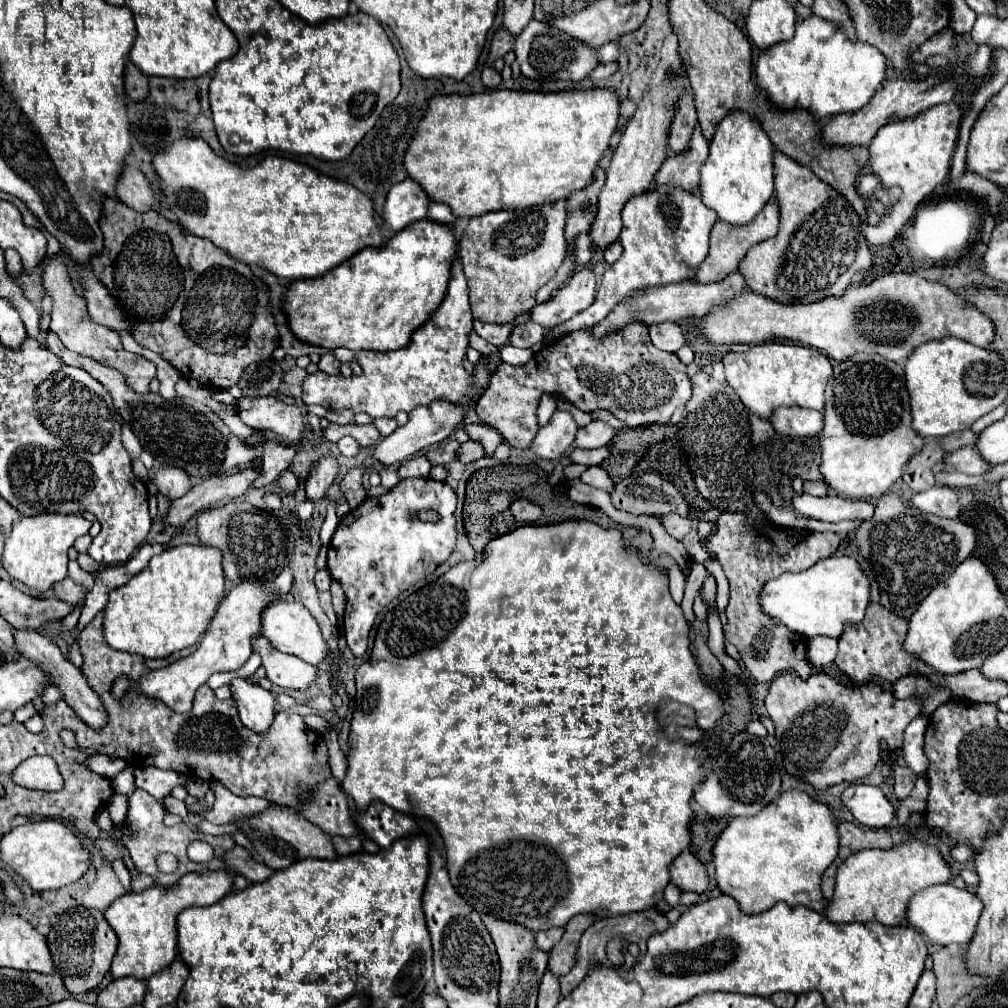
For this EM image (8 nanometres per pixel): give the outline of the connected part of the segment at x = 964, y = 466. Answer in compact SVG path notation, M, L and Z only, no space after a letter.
M964 446L964 448L958 448L958 450L944 456L944 468L942 470L976 476L976 474L984 474L988 468L990 468L990 464L980 458L980 454L974 446Z

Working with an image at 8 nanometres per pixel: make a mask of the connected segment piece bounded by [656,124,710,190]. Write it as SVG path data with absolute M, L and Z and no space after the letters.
M696 124L688 148L680 154L666 158L664 166L656 174L656 184L672 184L672 186L684 186L684 190L696 190L700 182L698 170L702 162L708 158L708 146L710 140L704 138L700 124Z

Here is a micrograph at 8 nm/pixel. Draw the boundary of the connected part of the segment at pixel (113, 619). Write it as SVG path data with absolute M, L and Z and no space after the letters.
M174 546L166 548L160 556L152 558L148 564L148 570L142 570L136 574L128 584L110 590L108 604L104 608L104 624L102 634L110 648L138 654L146 660L158 660L158 658L170 658L174 652L180 652L184 648L190 648L196 644L198 636L206 632L212 616L216 614L218 602L224 598L224 572L220 564L220 550L210 546Z

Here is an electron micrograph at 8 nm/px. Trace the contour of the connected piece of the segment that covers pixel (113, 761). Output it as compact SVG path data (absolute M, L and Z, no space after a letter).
M92 756L88 760L90 770L94 770L96 774L112 780L116 774L120 774L124 768L128 768L128 762L116 756Z

